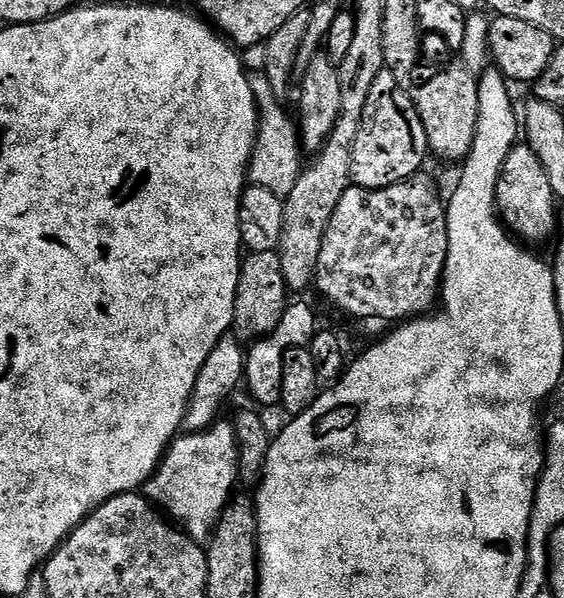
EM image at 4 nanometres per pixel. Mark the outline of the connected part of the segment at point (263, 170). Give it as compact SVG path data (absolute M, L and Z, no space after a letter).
M262 74L252 75L251 89L253 90L255 105L259 111L259 129L257 130L255 145L253 146L251 164L247 168L250 183L255 186L263 186L268 182L275 182L271 180L287 180L287 182L294 182L300 176L301 169L305 164L305 153L301 147L296 121L292 118L292 115L290 118L290 116L283 110L284 101L273 90L273 86L269 86L269 78L267 76Z

